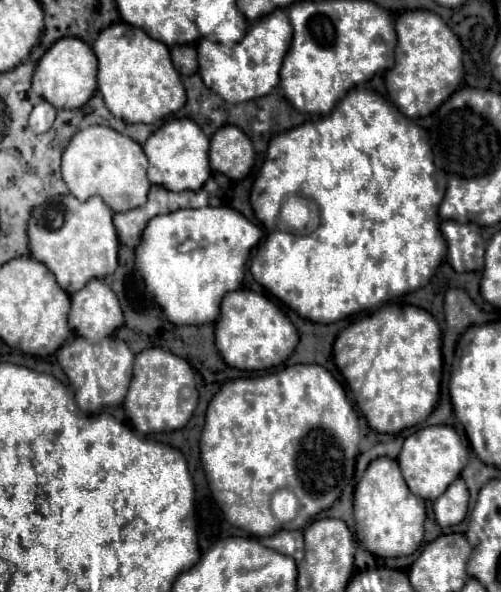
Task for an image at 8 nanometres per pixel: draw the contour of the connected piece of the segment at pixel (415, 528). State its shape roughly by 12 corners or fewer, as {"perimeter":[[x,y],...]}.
{"perimeter":[[379,457],[355,489],[357,541],[377,557],[423,543],[425,503]]}

